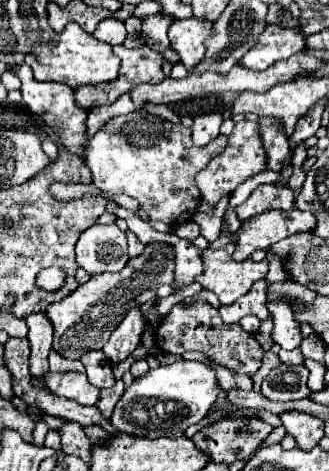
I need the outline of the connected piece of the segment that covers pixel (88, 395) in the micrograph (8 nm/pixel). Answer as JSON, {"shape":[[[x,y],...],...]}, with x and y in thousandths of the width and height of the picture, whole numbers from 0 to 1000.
{"shape":[[[146,792],[146,800],[134,800],[134,817],[152,834],[219,847],[243,860],[292,860],[304,847],[304,826],[267,813],[261,792]]]}

